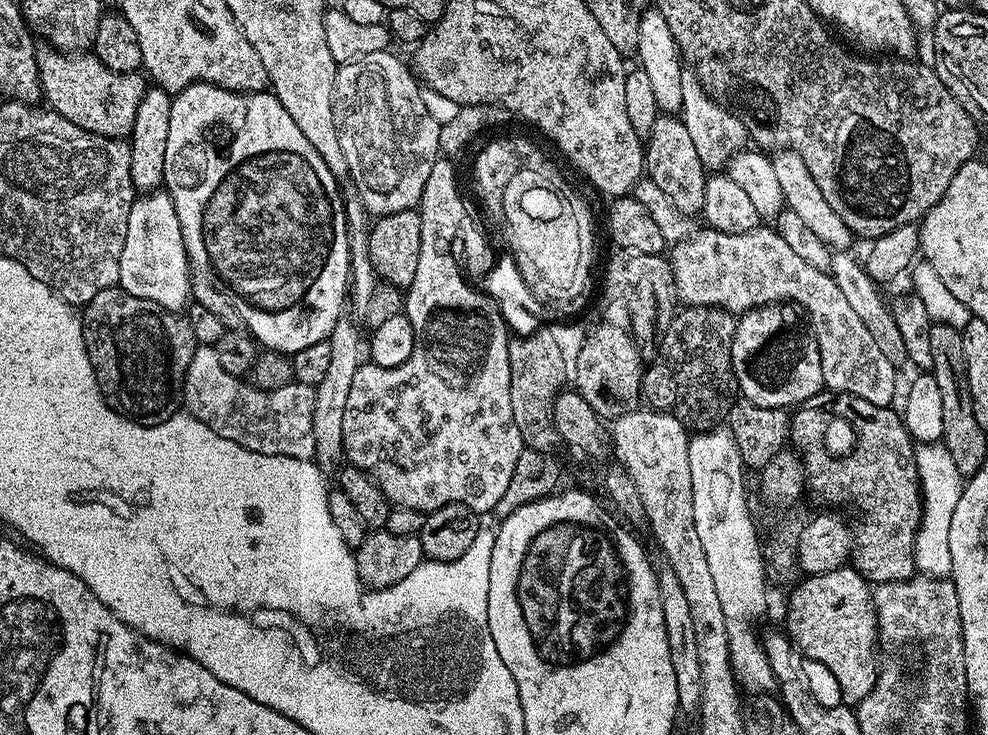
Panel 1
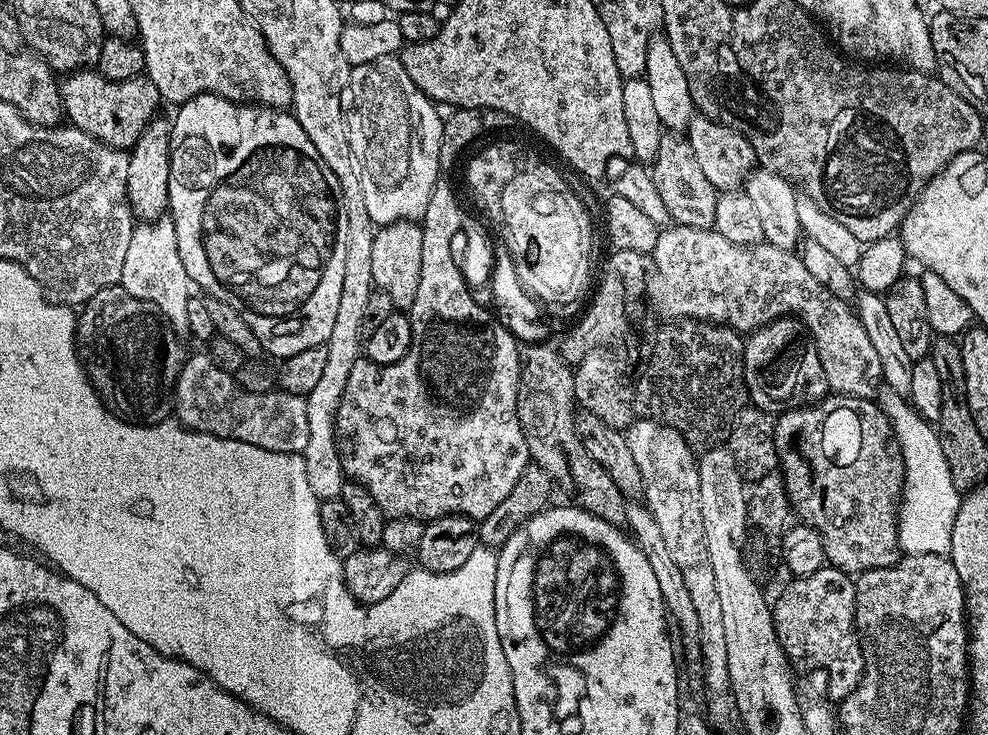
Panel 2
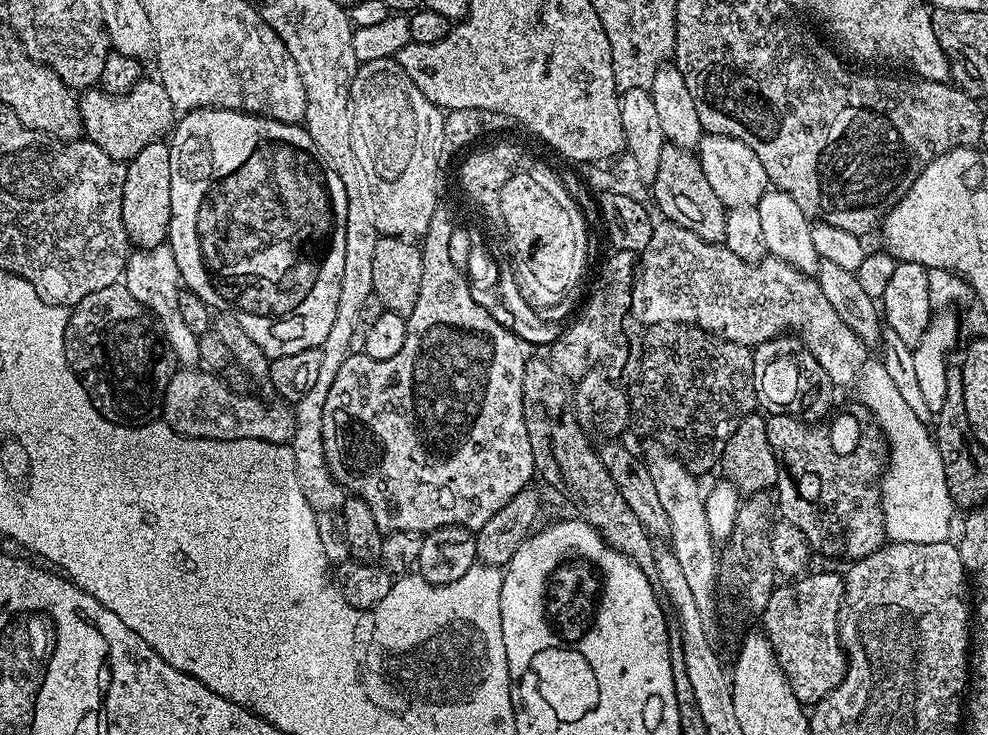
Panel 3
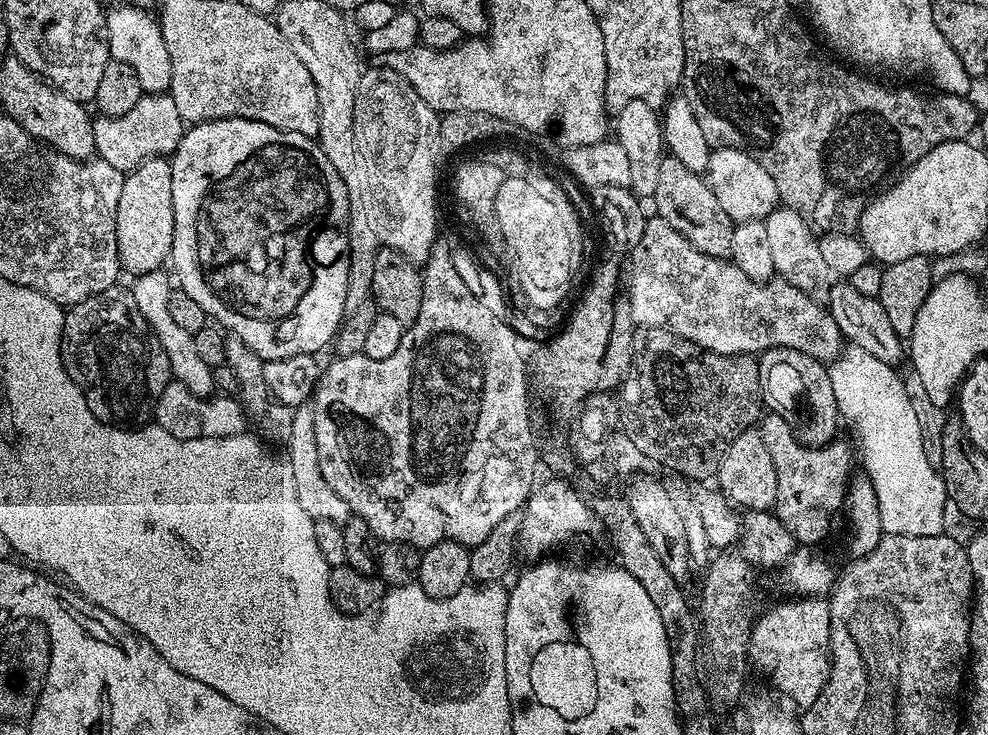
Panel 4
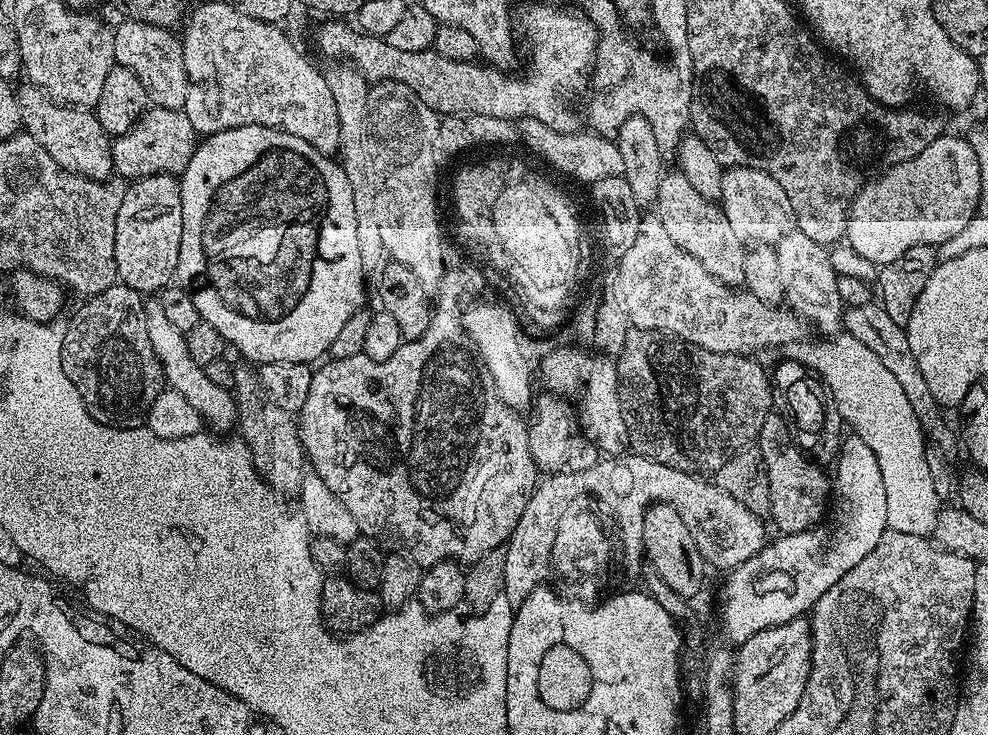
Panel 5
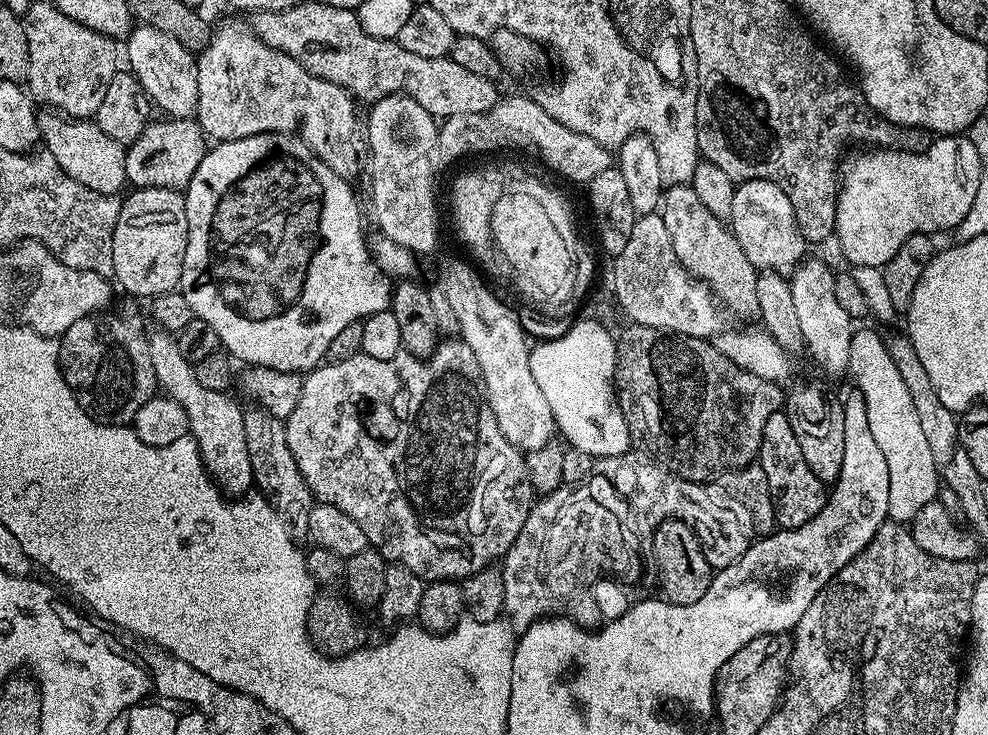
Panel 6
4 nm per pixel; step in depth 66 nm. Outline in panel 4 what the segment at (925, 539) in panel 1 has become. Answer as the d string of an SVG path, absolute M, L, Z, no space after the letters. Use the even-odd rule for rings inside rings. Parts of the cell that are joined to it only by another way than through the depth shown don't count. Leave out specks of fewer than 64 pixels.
M848 346L841 351L840 355L835 360L827 365L828 373L830 374L830 382L834 386L834 402L838 406L840 415L845 425L849 424L852 427L852 432L856 435L856 440L860 443L860 452L864 455L864 469L872 481L876 493L878 494L878 510L880 511L880 521L884 527L884 532L887 535L894 534L910 534L911 536L939 536L945 531L944 528L944 511L950 508L950 497L948 491L944 489L943 475L938 471L937 465L928 457L929 449L923 442L922 429L919 426L918 417L911 405L911 400L907 396L904 389L904 382L901 373L896 373L897 369L891 364L882 362L878 358L874 358L874 354L866 354L866 350L855 346Z

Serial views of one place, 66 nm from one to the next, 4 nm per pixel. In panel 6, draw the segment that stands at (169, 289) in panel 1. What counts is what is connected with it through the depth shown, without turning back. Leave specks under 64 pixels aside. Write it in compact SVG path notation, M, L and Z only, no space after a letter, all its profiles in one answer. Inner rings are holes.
M153 331L148 337L148 345L159 391L186 410L189 433L198 446L208 475L215 480L221 493L232 498L243 497L254 484L250 454L246 452L244 408L236 405L228 392L208 390L198 382L193 365L182 354L180 341L173 333Z

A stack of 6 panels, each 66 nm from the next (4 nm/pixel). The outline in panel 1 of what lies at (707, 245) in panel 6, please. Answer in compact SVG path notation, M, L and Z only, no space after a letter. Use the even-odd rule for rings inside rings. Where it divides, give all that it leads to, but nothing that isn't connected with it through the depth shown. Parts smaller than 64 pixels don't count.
M657 115L654 126L646 137L644 162L647 179L658 182L658 187L666 193L666 198L670 198L670 202L674 202L674 206L678 206L682 214L692 218L702 213L708 176L702 158L698 158L698 149L679 115Z

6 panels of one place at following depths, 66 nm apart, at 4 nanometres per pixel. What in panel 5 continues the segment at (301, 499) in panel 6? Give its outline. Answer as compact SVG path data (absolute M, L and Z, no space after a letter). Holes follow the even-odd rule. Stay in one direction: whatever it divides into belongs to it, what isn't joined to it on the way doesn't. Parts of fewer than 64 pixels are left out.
M237 363L233 372L234 386L231 394L236 400L236 428L239 439L246 442L260 477L281 497L295 497L302 486L306 468L297 417L282 410L282 406L277 406L274 398L266 394L266 386L262 386L260 373L251 363Z

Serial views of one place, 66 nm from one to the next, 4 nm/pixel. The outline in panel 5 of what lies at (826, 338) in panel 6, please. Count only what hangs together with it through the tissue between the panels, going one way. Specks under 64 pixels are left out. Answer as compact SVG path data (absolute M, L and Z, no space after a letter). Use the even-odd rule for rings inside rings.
M792 230L787 236L780 237L775 250L782 270L787 307L811 327L813 324L824 335L821 337L835 337L843 329L846 306L842 298L838 298L838 276L832 265L829 249L806 238L806 234Z

